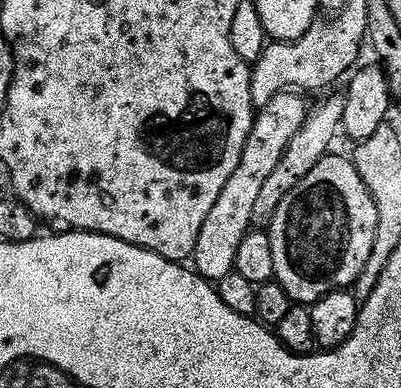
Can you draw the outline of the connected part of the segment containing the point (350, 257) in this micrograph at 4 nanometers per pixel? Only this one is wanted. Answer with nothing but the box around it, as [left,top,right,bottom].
[268,152,377,304]

